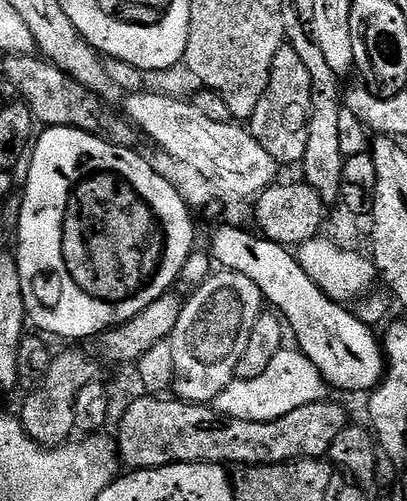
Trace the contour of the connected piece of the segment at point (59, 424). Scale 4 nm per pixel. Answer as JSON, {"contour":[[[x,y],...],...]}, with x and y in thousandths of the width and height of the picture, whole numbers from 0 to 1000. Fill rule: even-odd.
{"contour":[[[140,703],[123,725],[123,741],[113,749],[108,762],[76,778],[59,800],[59,818],[47,818],[44,830],[49,846],[59,852],[59,862],[111,892],[135,892],[160,886],[167,872],[182,864],[187,846],[182,844],[182,796],[192,796],[192,780],[211,772],[211,764],[238,758],[238,723],[224,721],[216,713],[204,713],[197,705],[145,705]]]}

